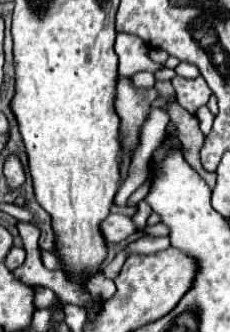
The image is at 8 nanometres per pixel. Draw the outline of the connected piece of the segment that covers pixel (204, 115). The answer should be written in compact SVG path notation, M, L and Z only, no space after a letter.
M202 106L202 108L196 112L196 118L200 120L200 130L202 130L204 134L208 134L210 128L212 128L212 122L214 122L214 114L212 114L206 106Z

